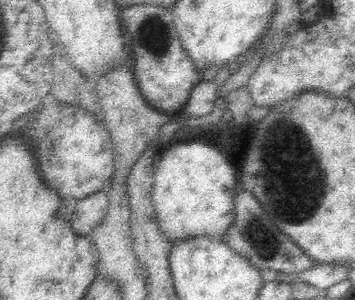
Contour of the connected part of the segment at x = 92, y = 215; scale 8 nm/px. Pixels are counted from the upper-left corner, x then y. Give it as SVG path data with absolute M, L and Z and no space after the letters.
M104 190L88 194L78 199L70 224L78 235L87 236L105 218L108 210L108 199Z

